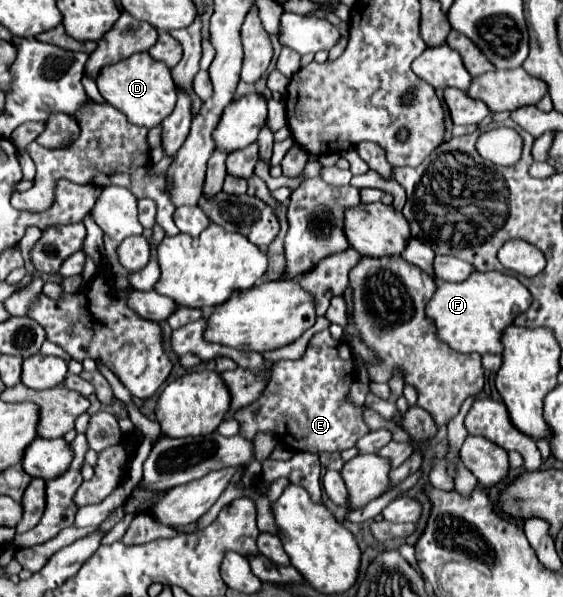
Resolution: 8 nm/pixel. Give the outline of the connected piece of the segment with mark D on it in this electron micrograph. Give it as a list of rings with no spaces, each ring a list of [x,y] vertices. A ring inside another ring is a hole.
[[[147,52],[133,54],[131,58],[121,60],[119,64],[103,68],[97,86],[101,96],[119,112],[123,112],[131,124],[145,126],[147,130],[159,126],[173,112],[177,102],[177,90],[171,80],[169,68],[159,60],[151,58]]]

